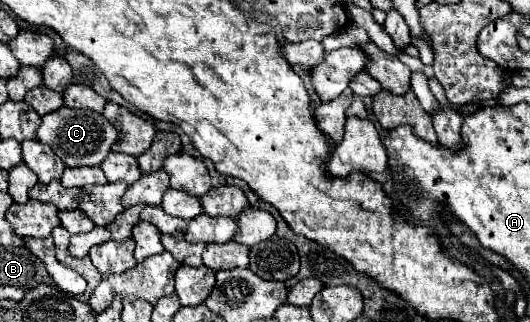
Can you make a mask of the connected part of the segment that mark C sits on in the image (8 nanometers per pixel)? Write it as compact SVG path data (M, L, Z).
M60 107L60 111L48 113L42 117L42 125L38 129L38 141L52 147L52 151L64 161L66 167L86 167L86 165L100 165L104 157L112 151L118 133L114 125L104 119L96 111L78 111L70 107Z

